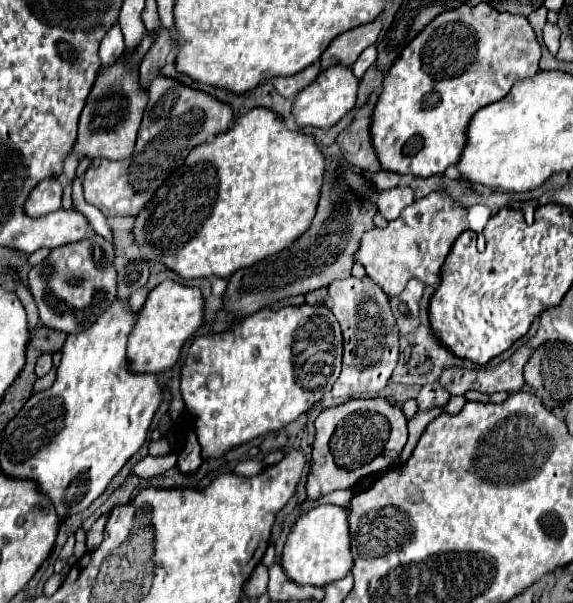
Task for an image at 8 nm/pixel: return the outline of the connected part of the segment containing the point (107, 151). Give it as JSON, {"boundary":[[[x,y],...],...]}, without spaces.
{"boundary":[[[123,60],[117,62],[117,68],[109,68],[109,72],[99,72],[93,92],[81,112],[79,134],[71,154],[63,160],[63,174],[73,176],[79,158],[109,158],[109,160],[123,160],[129,158],[135,148],[137,128],[141,124],[143,108],[147,104],[147,90],[139,86],[139,72],[129,70],[123,66]]]}

